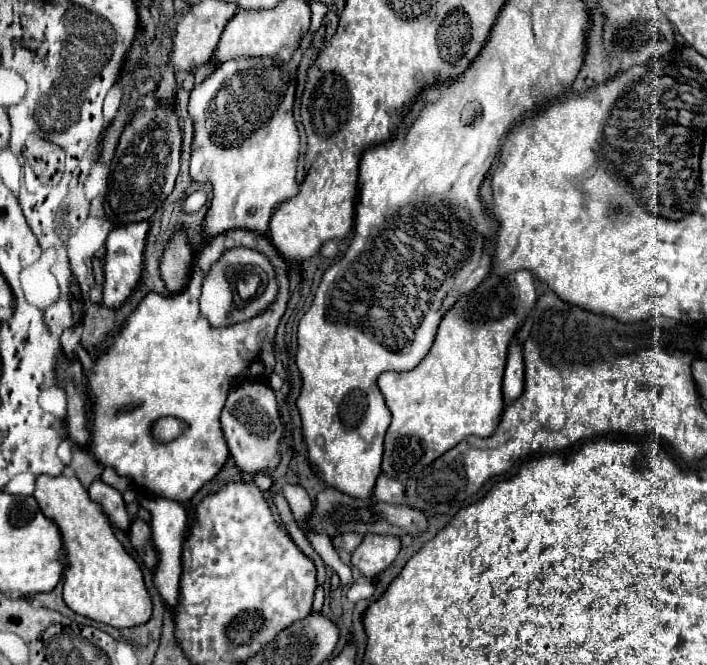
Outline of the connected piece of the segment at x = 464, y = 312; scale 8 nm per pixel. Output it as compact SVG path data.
M515 271L511 275L505 275L505 277L491 277L491 291L489 295L485 295L487 291L483 287L471 291L471 293L465 293L457 299L457 303L441 317L439 321L439 327L437 327L437 333L435 333L435 341L433 341L433 347L429 351L429 355L413 369L413 371L405 371L405 373L395 373L395 371L387 371L387 373L381 373L379 379L377 379L377 385L385 397L385 403L393 415L393 421L387 429L387 437L385 437L385 455L383 455L383 473L389 475L389 477L395 477L397 481L405 481L407 477L419 473L425 465L429 465L431 461L435 461L437 457L441 457L443 453L447 453L447 449L453 449L459 441L463 441L465 437L469 435L477 435L477 437L487 437L489 433L495 433L495 429L499 427L501 423L501 417L503 417L503 409L505 409L505 401L503 401L503 393L501 393L501 381L503 381L503 371L505 371L505 361L507 361L507 349L509 349L509 343L515 335L515 331L523 325L527 313L531 311L533 303L535 303L535 281L533 281L533 275L529 271Z

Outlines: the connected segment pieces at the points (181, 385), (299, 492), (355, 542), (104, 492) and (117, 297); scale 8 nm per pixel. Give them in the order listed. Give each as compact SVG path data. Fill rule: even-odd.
M231 229L219 237L215 237L209 245L203 247L199 253L193 275L187 287L179 295L157 295L147 293L139 307L131 313L127 323L113 335L111 343L105 347L103 353L99 353L95 365L87 371L87 381L93 391L93 433L91 433L91 453L95 459L105 465L113 467L121 477L127 477L133 481L137 493L141 497L163 497L177 503L187 503L207 481L211 481L223 467L225 459L229 457L227 443L221 433L221 411L227 399L227 391L235 379L269 379L273 373L275 357L273 357L273 339L275 329L279 325L279 319L285 313L285 305L289 299L289 279L287 279L287 265L285 261L275 253L275 247L269 243L267 237L255 235L251 231L239 231ZM233 247L249 247L257 249L263 255L269 257L271 267L275 269L275 279L279 285L277 297L263 313L255 315L253 319L233 323L229 327L211 327L201 311L199 311L199 297L201 297L201 285L205 281L205 275L213 267L213 263L219 261L219 257ZM175 415L181 417L187 423L185 433L171 441L171 443L157 443L149 435L149 427L155 419Z
M285 483L283 485L283 495L287 497L291 509L293 509L293 515L295 515L295 521L303 521L303 517L307 517L311 513L311 499L307 495L307 491L301 487L301 485L289 485Z
M357 533L339 535L339 537L333 537L333 547L343 549L343 551L347 551L347 553L353 553L353 551L359 547L361 539L363 539L363 537L361 537L361 535L357 535Z
M97 479L97 481L91 483L91 487L87 489L87 493L103 509L103 513L109 517L109 521L111 521L113 527L123 529L123 531L129 529L131 521L129 521L123 497L121 497L121 493L117 489L113 489L111 485L107 485L101 479Z
M139 221L139 223L115 227L107 235L107 241L105 241L107 255L105 255L105 265L103 265L103 271L105 271L103 303L107 307L119 307L135 289L143 271L143 251L145 251L147 231L149 231L149 221Z

